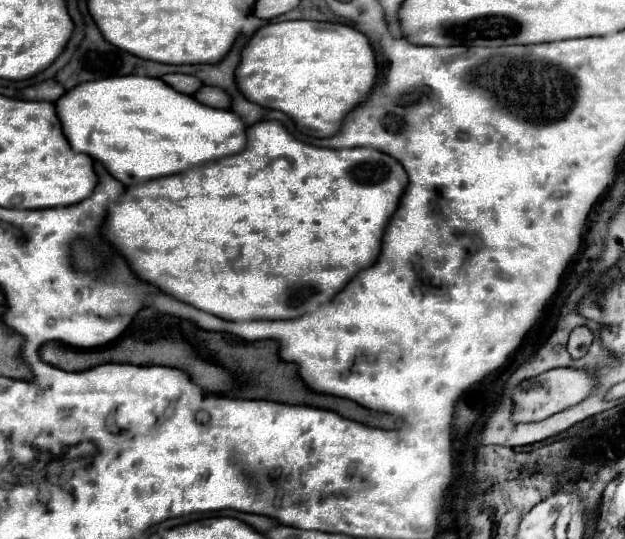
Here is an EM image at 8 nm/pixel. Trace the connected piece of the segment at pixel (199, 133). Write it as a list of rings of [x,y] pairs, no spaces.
[[[122,75],[86,81],[66,91],[54,107],[72,151],[100,161],[124,187],[182,173],[246,147],[246,125],[240,117],[206,107],[154,77]]]

